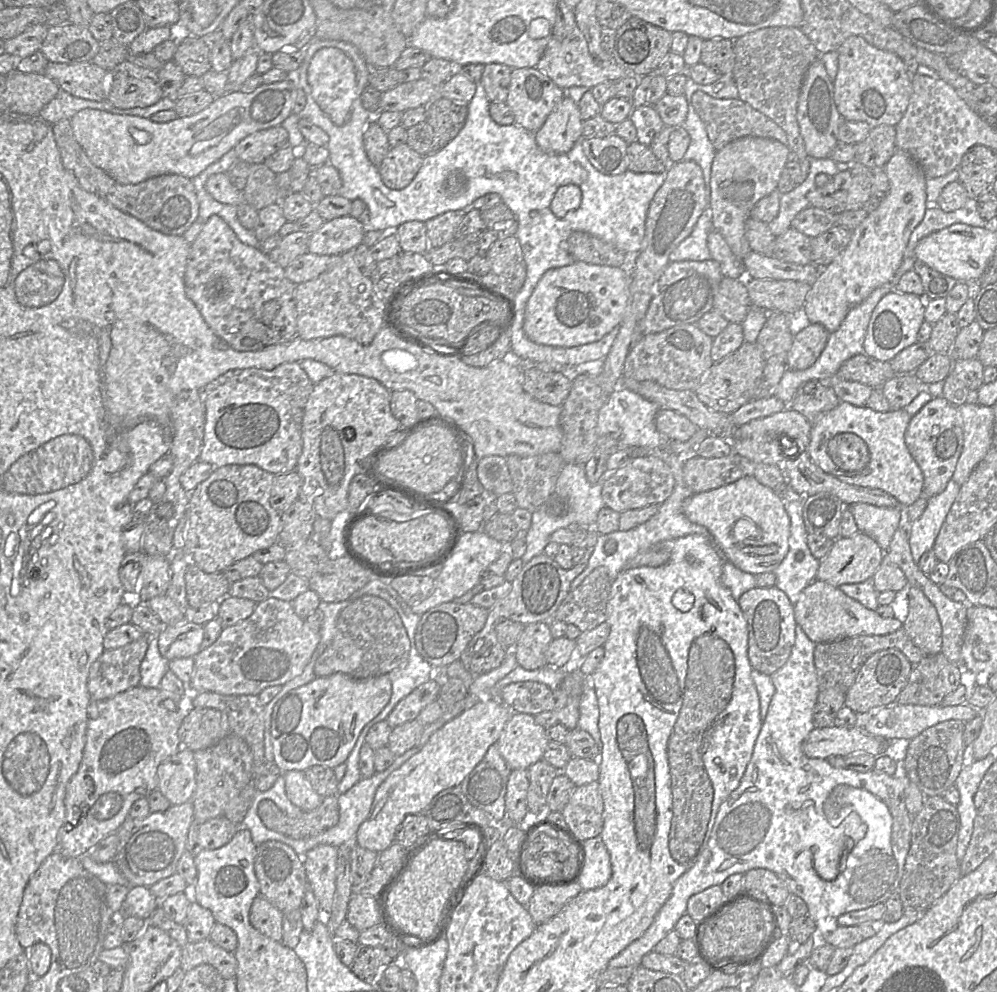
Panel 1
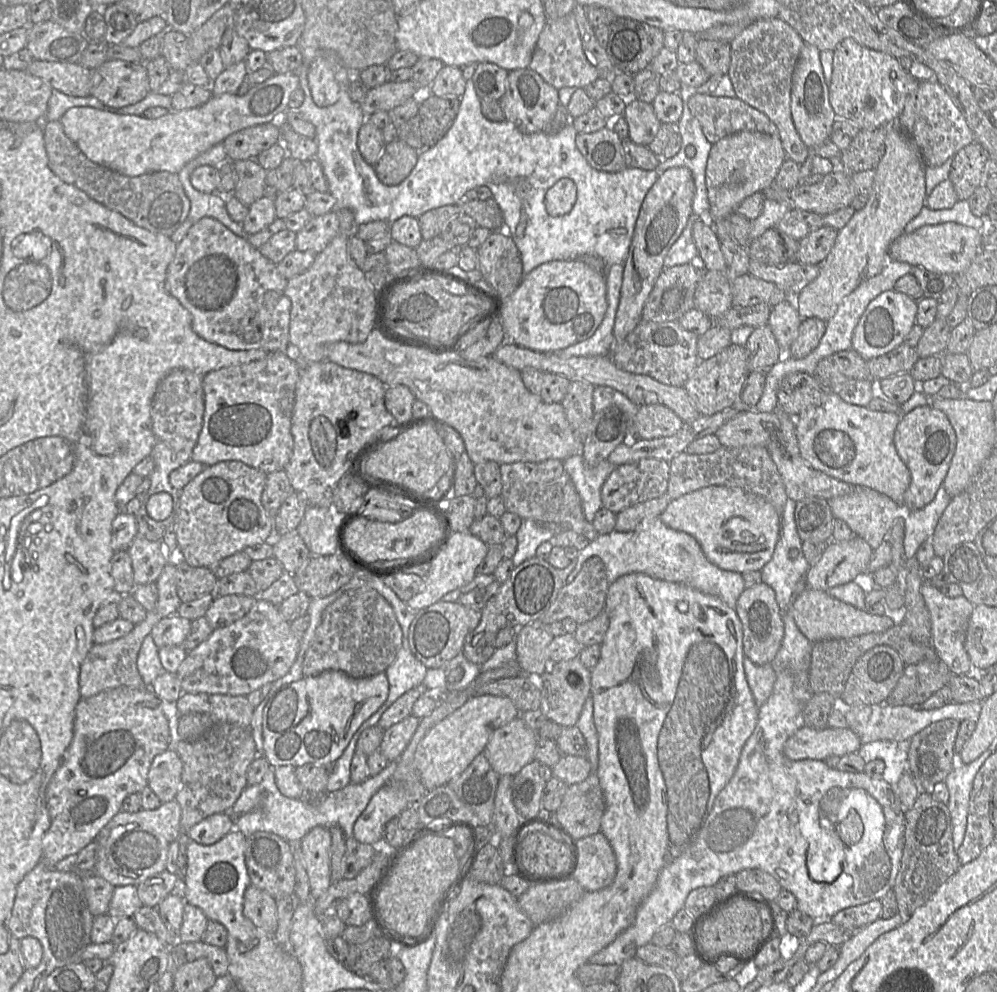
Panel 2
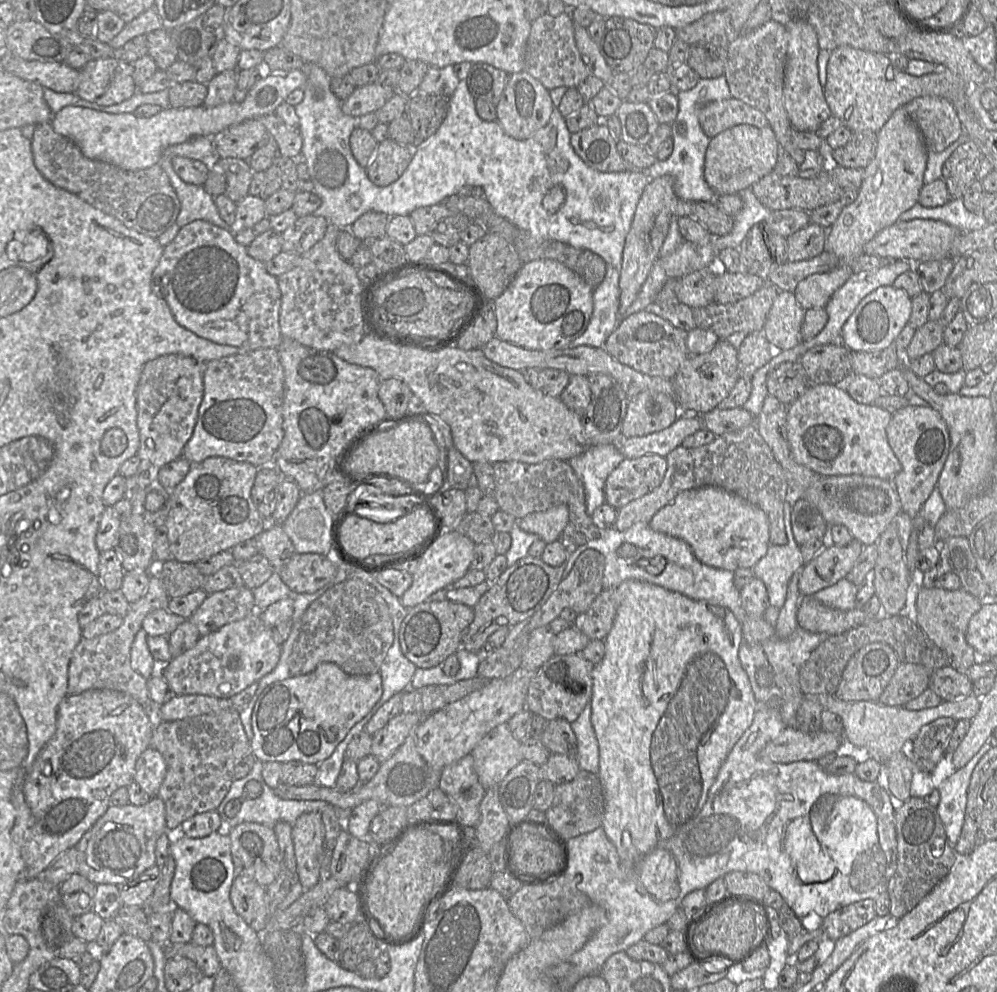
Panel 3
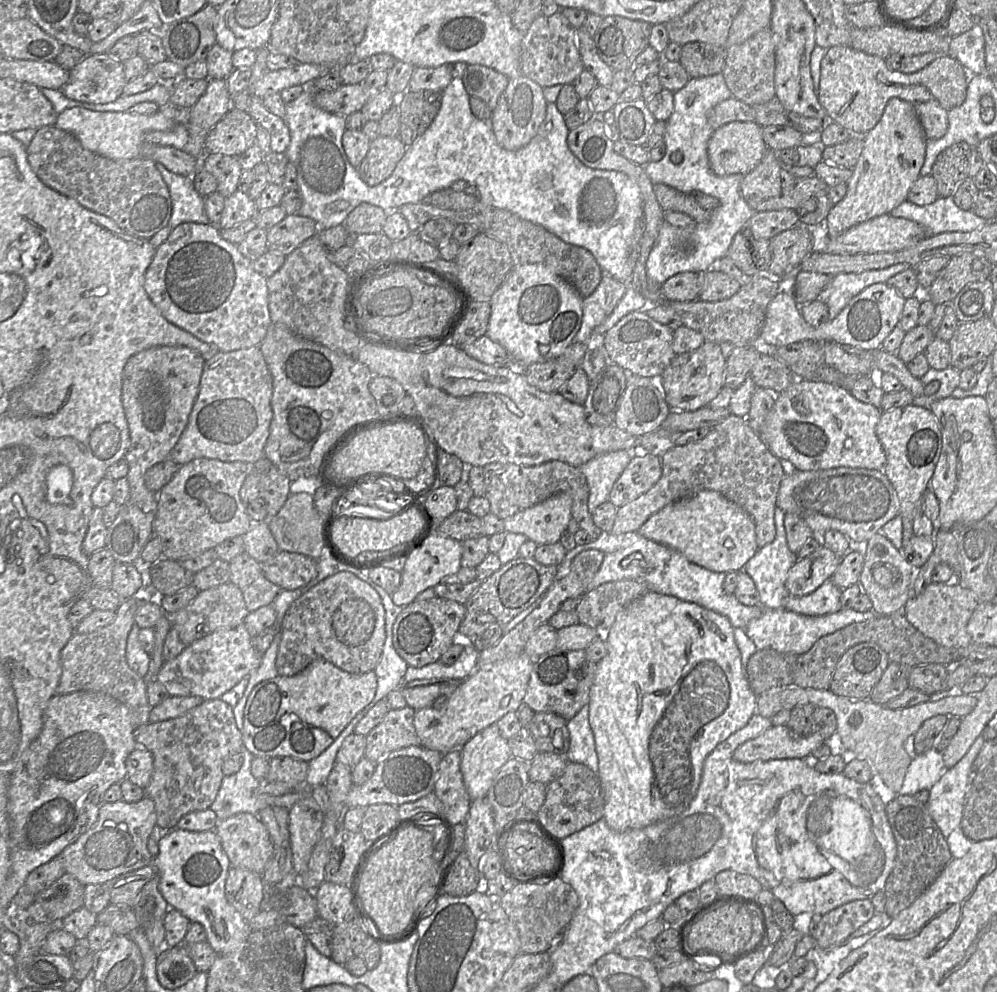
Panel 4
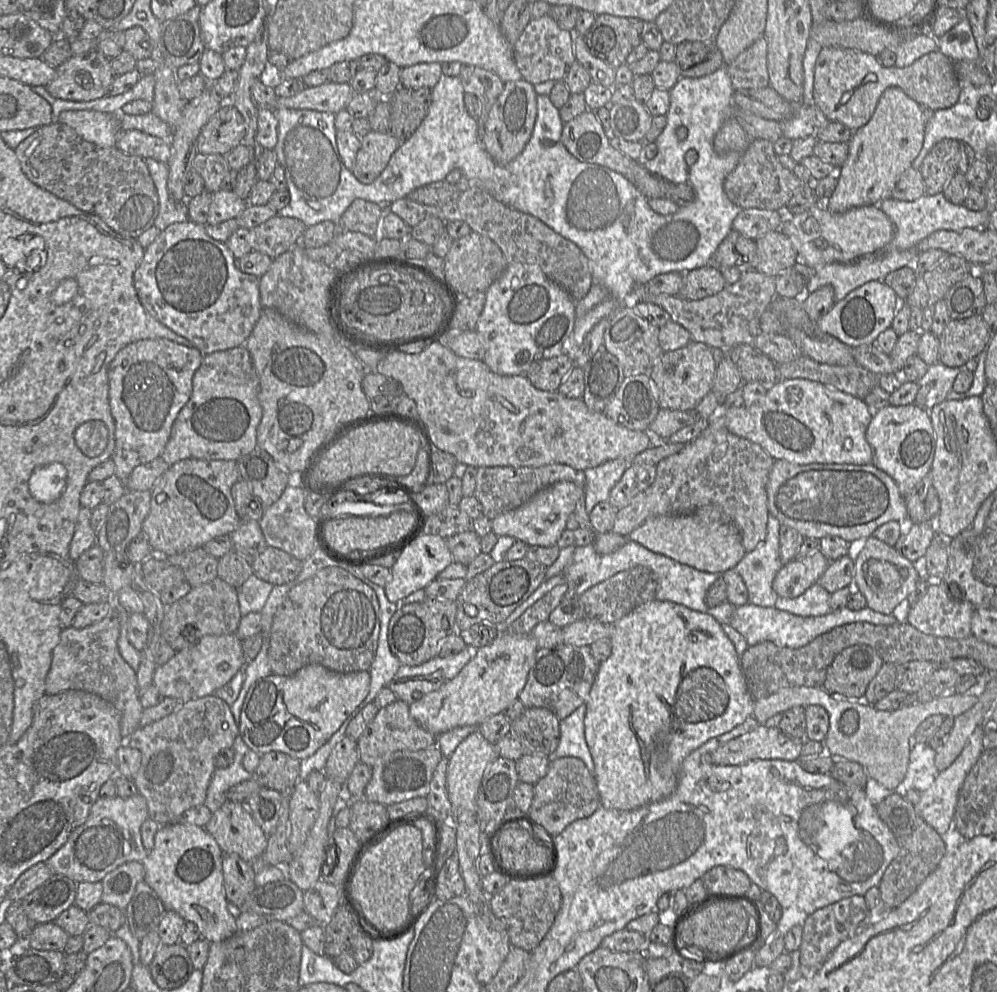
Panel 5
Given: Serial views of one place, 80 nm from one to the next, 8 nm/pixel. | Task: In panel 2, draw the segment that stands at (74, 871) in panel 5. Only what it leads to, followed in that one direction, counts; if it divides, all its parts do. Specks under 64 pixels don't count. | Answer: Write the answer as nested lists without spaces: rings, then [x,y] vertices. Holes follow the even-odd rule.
[[[176,801],[164,802],[153,810],[141,809],[138,812],[129,813],[119,811],[99,832],[94,840],[98,844],[98,853],[93,872],[115,886],[127,886],[138,884],[147,878],[166,870],[169,846],[176,841],[181,832],[181,808]]]

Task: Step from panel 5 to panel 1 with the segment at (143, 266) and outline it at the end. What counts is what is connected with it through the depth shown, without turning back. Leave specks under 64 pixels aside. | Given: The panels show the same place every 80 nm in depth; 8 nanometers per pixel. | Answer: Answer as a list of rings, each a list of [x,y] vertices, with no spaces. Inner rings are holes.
[[[212,215],[190,244],[185,290],[210,329],[238,351],[257,351],[297,335],[296,284],[259,248],[242,243],[231,227]]]

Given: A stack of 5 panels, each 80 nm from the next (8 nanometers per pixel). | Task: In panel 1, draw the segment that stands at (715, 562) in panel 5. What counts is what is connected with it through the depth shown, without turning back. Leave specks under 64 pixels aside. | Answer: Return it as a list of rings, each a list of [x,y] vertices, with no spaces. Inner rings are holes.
[[[747,476],[726,486],[693,494],[683,503],[683,513],[692,523],[705,527],[713,537],[716,547],[728,561],[742,571],[757,575],[773,572],[789,551],[790,518],[781,496]]]

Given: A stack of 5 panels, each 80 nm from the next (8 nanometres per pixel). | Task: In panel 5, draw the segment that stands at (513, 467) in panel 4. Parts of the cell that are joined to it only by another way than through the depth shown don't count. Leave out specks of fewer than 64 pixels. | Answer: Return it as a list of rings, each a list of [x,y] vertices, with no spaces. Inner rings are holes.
[[[551,463],[539,467],[519,468],[511,466],[479,467],[477,468],[474,496],[482,506],[483,515],[492,520],[502,513],[518,508],[538,491],[561,481],[569,481],[584,488],[584,493],[577,501],[573,514],[579,527],[592,530],[589,514],[585,509],[586,479],[584,470],[576,470],[565,464]]]

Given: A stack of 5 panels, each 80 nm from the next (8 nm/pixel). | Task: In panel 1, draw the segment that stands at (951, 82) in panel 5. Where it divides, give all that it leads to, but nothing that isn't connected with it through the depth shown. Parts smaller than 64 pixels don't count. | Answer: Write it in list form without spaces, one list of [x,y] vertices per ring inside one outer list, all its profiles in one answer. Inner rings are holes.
[[[861,36],[848,37],[838,51],[838,71],[834,85],[834,101],[847,121],[867,122],[873,128],[882,125],[895,126],[903,117],[912,94],[912,75],[907,71],[904,60],[893,52],[879,49]]]

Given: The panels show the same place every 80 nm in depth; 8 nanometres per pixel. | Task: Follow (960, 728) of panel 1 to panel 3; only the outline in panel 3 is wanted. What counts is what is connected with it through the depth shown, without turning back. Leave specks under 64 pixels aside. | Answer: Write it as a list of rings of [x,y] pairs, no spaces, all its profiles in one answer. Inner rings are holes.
[[[941,717],[923,726],[913,740],[911,761],[916,769],[931,773],[945,754],[957,721]]]

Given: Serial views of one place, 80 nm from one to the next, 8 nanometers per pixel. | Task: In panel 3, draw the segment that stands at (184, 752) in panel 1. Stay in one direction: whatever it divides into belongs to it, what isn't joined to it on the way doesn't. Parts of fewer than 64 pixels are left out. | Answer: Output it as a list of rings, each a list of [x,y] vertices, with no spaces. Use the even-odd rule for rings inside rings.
[[[148,748],[136,761],[134,782],[141,786],[150,797],[157,797],[166,770],[166,762],[161,753]]]

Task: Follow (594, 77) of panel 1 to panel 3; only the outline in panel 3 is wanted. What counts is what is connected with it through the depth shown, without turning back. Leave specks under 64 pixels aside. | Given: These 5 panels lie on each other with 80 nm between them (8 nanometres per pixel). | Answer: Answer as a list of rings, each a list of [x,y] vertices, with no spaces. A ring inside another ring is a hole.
[[[570,10],[557,16],[545,13],[532,21],[525,49],[524,71],[539,80],[548,90],[560,86],[576,88],[591,74],[576,45]]]

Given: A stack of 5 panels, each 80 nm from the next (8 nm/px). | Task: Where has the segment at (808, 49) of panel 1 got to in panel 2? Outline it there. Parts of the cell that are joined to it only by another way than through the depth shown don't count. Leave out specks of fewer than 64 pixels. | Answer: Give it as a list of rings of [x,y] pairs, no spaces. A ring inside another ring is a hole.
[[[760,19],[747,25],[731,42],[728,75],[736,97],[764,113],[778,128],[786,157],[803,164],[809,148],[798,134],[791,115],[792,75],[805,44],[798,32],[782,19]]]

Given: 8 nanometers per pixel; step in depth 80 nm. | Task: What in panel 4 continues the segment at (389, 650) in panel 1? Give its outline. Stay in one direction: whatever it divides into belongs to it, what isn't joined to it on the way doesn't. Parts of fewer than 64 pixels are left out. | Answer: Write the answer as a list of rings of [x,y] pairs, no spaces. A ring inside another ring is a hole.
[[[351,572],[326,577],[286,611],[276,655],[278,675],[294,676],[315,660],[326,660],[349,673],[373,671],[386,639],[385,609],[377,591]]]

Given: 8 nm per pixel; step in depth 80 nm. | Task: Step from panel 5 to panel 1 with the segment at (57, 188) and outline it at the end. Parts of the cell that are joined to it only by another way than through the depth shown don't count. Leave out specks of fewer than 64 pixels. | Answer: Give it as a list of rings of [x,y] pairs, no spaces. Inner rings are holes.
[[[60,120],[53,124],[52,129],[64,168],[73,173],[84,190],[103,198],[113,207],[166,235],[182,236],[197,219],[199,203],[192,179],[164,174],[138,184],[120,184],[90,161],[74,137],[70,120]]]

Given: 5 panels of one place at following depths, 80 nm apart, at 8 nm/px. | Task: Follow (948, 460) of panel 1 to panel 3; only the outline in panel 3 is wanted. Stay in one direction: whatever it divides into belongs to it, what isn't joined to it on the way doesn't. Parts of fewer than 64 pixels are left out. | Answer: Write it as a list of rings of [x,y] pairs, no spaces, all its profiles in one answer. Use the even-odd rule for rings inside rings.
[[[907,406],[898,410],[886,429],[888,442],[901,463],[901,470],[893,484],[901,502],[902,511],[913,520],[937,487],[940,473],[950,449],[950,436],[941,414],[928,407]]]

